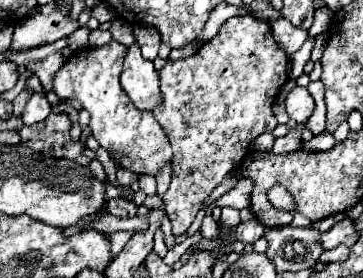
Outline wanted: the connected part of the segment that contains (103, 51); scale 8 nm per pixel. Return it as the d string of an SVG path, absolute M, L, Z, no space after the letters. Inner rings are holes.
M110 41L104 47L88 47L72 57L58 69L54 77L54 93L60 99L78 99L90 113L90 129L100 147L110 151L110 157L138 175L156 175L160 167L172 159L170 141L150 111L140 111L130 103L130 97L120 85L120 69L126 47Z

